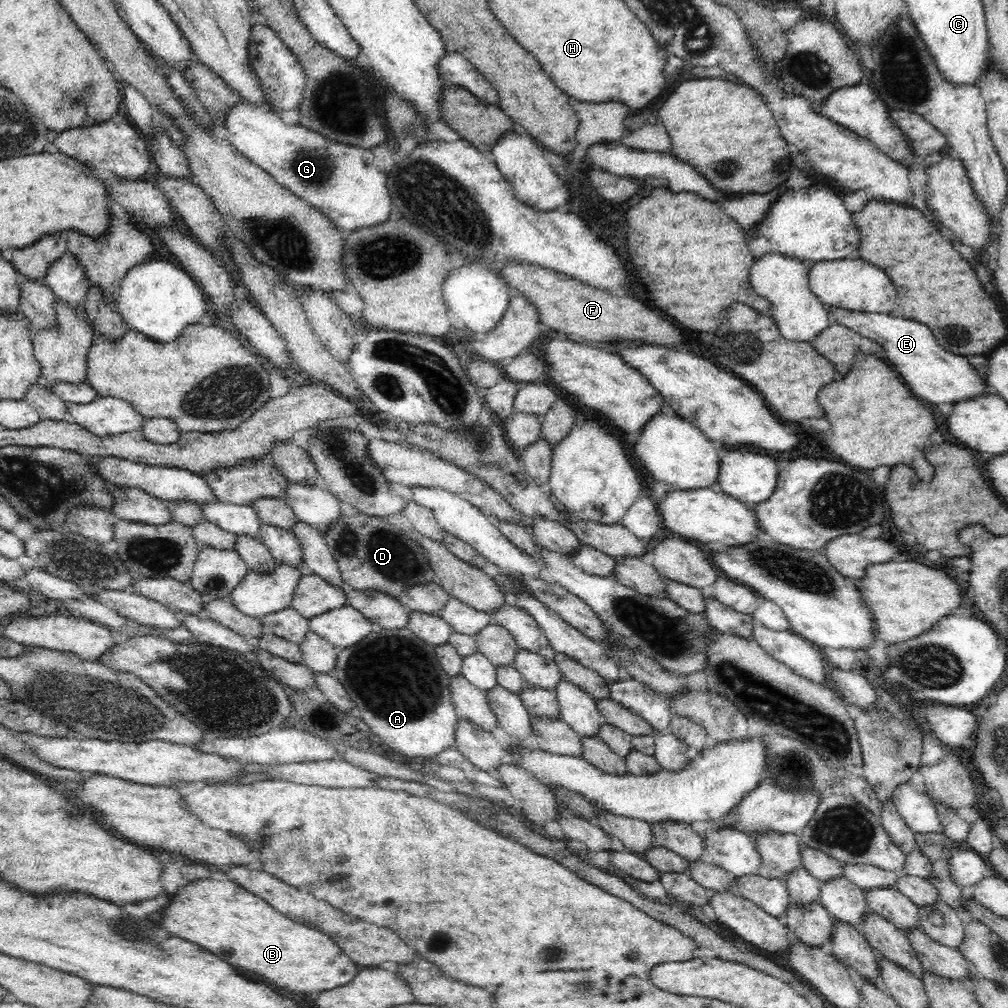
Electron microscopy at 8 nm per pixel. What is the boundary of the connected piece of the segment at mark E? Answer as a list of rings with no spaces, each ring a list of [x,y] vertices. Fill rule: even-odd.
[[[838,307],[828,309],[833,322],[844,324],[844,327],[852,329],[854,333],[877,342],[884,349],[884,360],[894,367],[902,381],[924,402],[954,404],[976,395],[994,392],[983,376],[974,371],[966,356],[952,354],[940,348],[928,326],[906,318],[892,318],[884,313],[858,313]]]

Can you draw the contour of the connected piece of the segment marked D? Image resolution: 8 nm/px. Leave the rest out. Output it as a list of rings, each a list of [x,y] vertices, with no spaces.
[[[359,512],[352,516],[342,515],[336,520],[336,524],[329,528],[325,535],[325,540],[338,564],[342,580],[344,580],[344,583],[352,586],[354,590],[370,589],[390,594],[390,597],[399,599],[404,589],[436,582],[435,571],[432,569],[424,548],[417,544],[411,533],[400,530],[387,519],[378,518],[377,516],[366,516]]]

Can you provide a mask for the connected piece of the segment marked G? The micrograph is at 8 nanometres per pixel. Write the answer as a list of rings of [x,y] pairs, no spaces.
[[[254,104],[234,105],[232,110],[228,111],[224,128],[223,136],[241,156],[265,170],[278,185],[294,194],[294,197],[321,210],[334,226],[344,230],[356,230],[360,226],[372,226],[372,224],[384,222],[388,218],[388,214],[392,210],[392,198],[387,190],[386,173],[374,164],[371,149],[366,150],[360,146],[336,142],[301,125],[288,126],[272,111],[264,112]]]

